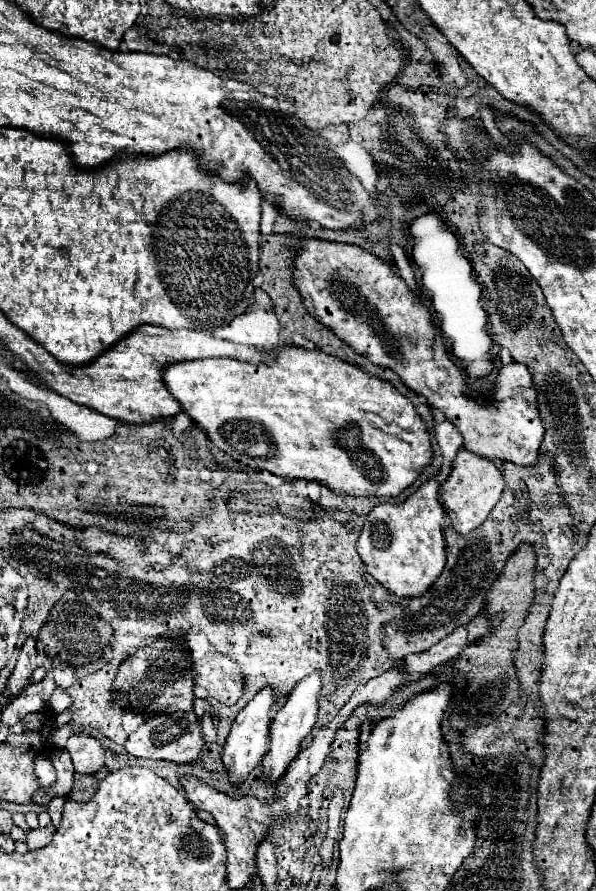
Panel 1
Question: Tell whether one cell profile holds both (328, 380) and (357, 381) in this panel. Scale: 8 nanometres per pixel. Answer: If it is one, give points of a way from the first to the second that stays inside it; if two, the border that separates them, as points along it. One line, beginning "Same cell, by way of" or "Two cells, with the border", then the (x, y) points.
Same cell, by way of (343, 386)

